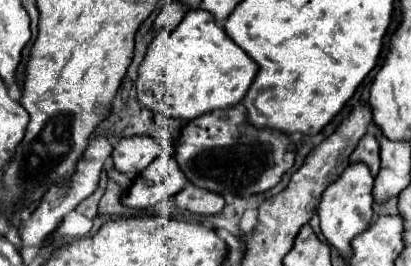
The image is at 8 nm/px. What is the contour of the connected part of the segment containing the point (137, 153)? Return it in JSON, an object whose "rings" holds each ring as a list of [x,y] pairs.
{"rings":[[[128,136],[118,140],[112,152],[114,168],[124,174],[140,174],[158,154],[160,142],[152,136]]]}

